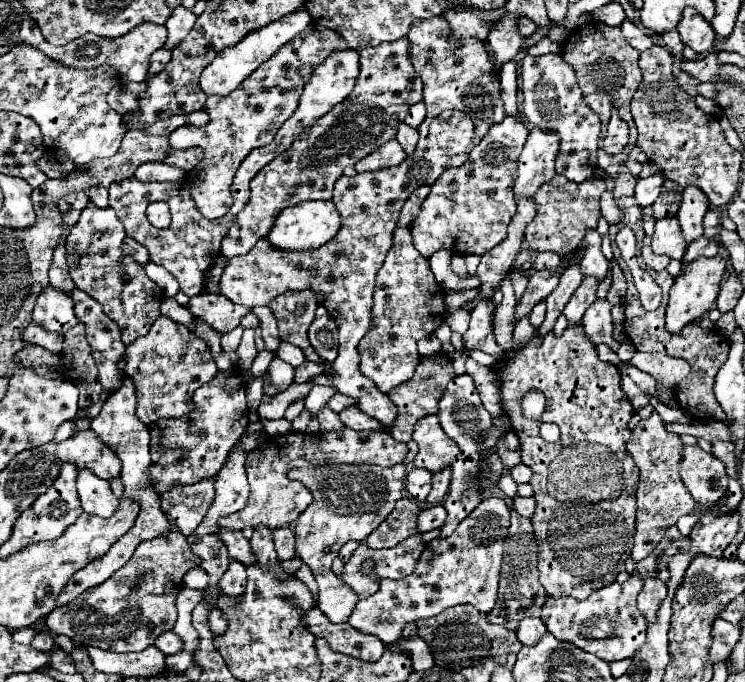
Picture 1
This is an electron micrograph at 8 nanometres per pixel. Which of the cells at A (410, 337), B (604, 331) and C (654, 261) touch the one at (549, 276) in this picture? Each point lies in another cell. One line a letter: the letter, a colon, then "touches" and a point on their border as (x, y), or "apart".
A: apart
B: apart
C: apart

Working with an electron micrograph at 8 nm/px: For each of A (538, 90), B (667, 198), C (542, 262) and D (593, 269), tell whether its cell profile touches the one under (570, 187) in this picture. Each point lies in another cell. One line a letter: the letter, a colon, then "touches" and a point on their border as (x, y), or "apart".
A: touches (570, 179)
B: apart
C: touches (549, 250)
D: touches (586, 230)

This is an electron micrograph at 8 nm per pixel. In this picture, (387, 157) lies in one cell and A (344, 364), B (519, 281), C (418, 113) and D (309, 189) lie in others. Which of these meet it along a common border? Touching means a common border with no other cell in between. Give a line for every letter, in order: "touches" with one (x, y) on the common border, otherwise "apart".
A: touches (386, 167)
B: apart
C: apart
D: touches (374, 150)

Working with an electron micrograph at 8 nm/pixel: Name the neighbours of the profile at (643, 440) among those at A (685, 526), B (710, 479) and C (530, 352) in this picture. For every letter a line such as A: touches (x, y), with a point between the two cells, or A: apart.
A: touches (685, 515)
B: touches (682, 480)
C: touches (635, 491)

